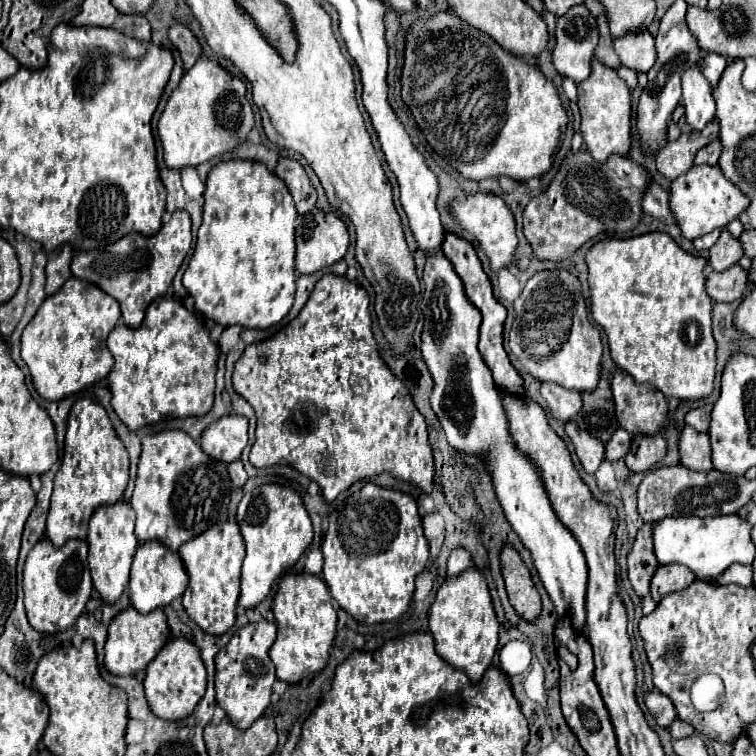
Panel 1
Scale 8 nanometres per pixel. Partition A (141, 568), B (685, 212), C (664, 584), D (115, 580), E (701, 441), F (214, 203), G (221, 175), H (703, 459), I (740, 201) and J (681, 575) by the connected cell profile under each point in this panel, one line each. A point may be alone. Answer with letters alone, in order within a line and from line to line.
A
B I
C J
D
E H
F G

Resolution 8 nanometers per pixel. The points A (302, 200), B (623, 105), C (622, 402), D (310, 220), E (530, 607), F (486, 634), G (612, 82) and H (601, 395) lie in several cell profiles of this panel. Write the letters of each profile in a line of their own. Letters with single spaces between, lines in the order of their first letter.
A
B G
C
D
E
F
H

